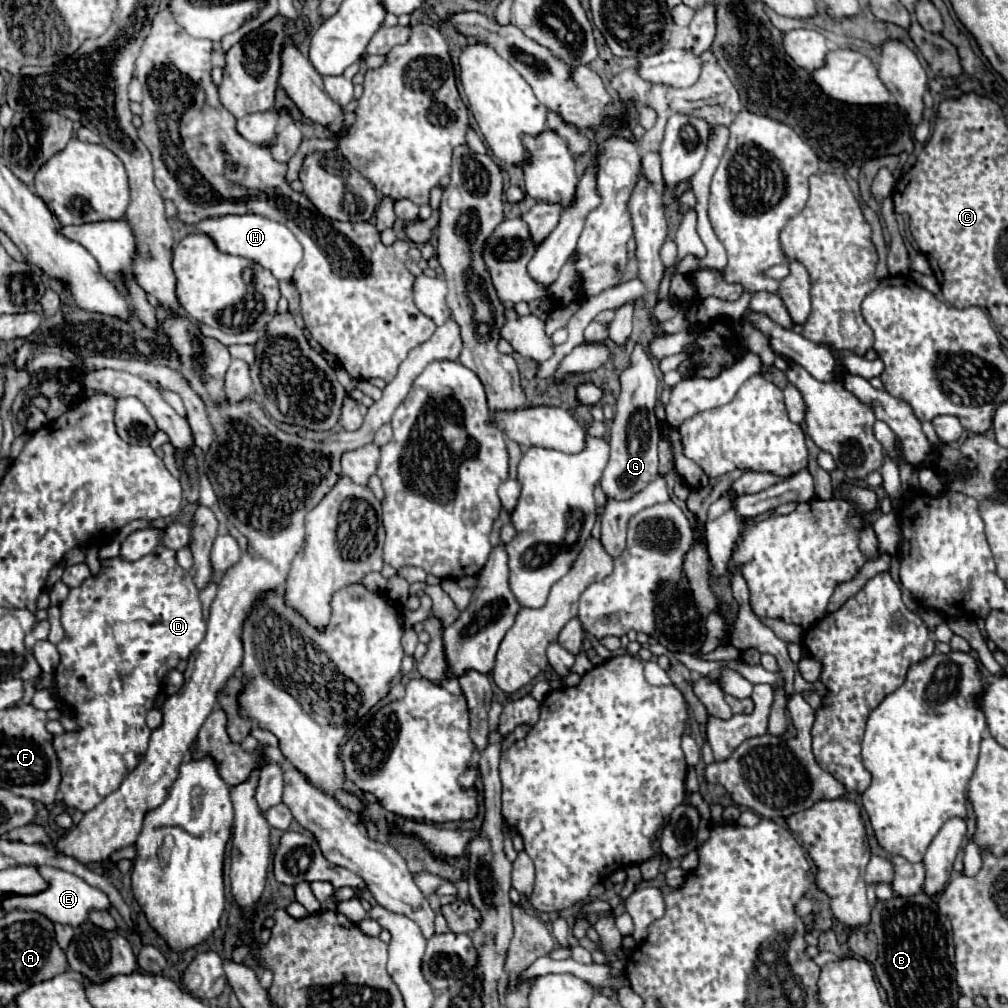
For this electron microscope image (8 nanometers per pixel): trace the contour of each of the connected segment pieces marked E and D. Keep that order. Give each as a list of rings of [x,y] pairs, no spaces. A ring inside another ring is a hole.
[[[41,865],[39,867],[41,875],[49,881],[49,889],[43,891],[41,895],[31,895],[31,897],[9,897],[1,901],[1,909],[9,911],[9,909],[27,909],[27,911],[41,911],[45,917],[53,919],[53,923],[65,923],[71,927],[79,927],[85,919],[87,919],[87,911],[89,909],[109,909],[109,899],[103,891],[87,885],[83,879],[79,879],[73,873],[61,871],[57,867],[49,867],[49,865]]]
[[[157,545],[149,555],[133,563],[121,559],[103,561],[99,575],[71,589],[69,597],[61,603],[61,625],[65,639],[57,645],[61,663],[55,671],[55,693],[73,709],[79,731],[53,735],[53,747],[59,759],[63,803],[69,809],[85,813],[91,811],[91,799],[103,799],[113,793],[133,767],[137,767],[151,735],[145,715],[153,709],[163,677],[203,641],[207,621],[203,617],[199,589],[193,583],[193,571],[181,569],[175,553]]]

